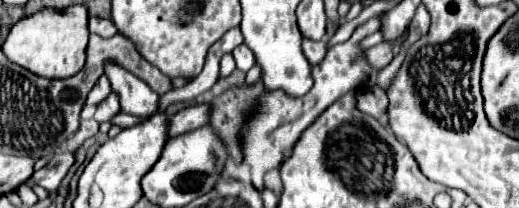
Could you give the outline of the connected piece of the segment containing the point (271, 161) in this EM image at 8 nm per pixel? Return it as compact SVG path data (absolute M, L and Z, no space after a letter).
M373 17L369 21L365 21L363 25L359 25L351 39L335 45L327 51L325 59L319 65L311 67L311 75L313 75L313 87L309 93L305 93L303 97L291 97L285 91L269 91L265 89L259 99L255 109L245 117L243 129L239 131L239 145L243 145L243 163L251 167L251 175L253 175L253 185L261 191L263 189L263 175L273 169L279 167L283 161L283 153L287 149L291 149L295 145L295 141L301 137L301 133L331 105L335 103L341 95L345 95L349 89L359 87L359 85L373 85L377 71L371 69L365 59L361 57L361 49L359 49L359 41L375 31L379 31L379 17Z

